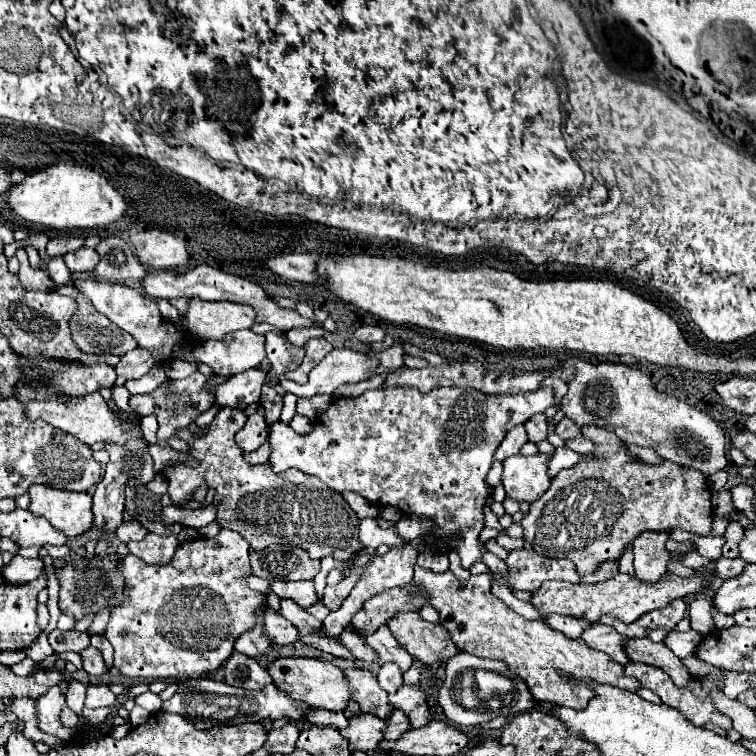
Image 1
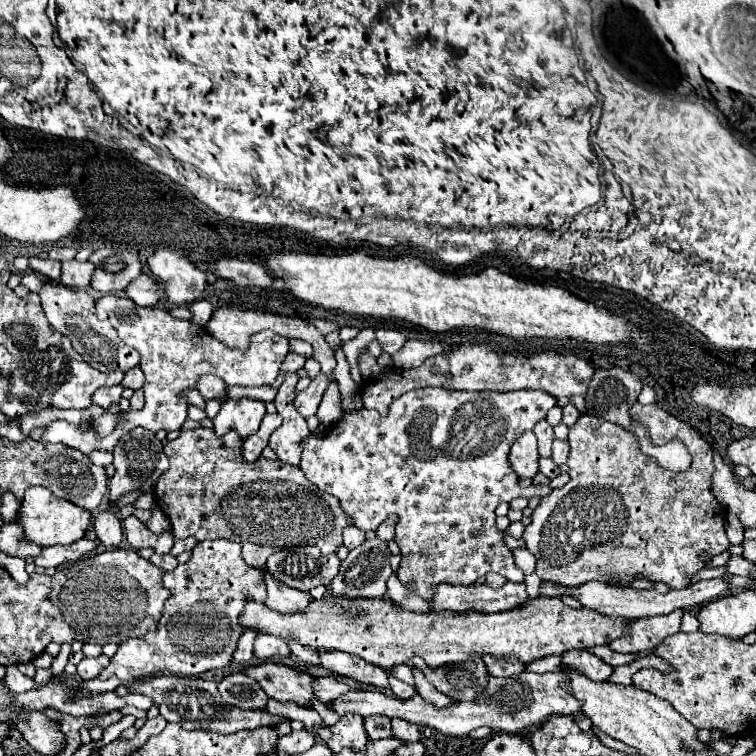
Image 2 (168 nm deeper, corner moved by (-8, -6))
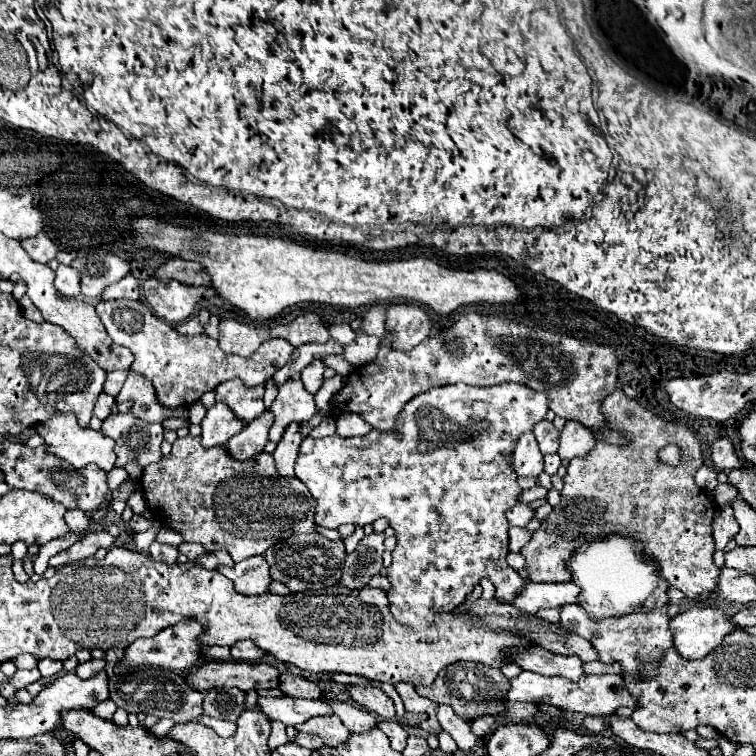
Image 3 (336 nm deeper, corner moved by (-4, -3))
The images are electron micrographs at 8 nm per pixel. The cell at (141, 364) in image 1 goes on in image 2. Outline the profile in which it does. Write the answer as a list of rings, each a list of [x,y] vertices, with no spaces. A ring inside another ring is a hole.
[[[131,367],[131,371],[125,373],[123,385],[131,387],[131,389],[141,389],[143,387],[143,371],[139,367]]]

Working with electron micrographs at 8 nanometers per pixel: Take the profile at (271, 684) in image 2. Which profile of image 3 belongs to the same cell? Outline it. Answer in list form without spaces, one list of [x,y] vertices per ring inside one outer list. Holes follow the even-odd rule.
[[[203,662],[193,672],[185,672],[183,678],[191,688],[197,692],[213,690],[213,688],[239,688],[259,690],[259,688],[277,688],[279,686],[279,672],[271,664],[265,662]]]

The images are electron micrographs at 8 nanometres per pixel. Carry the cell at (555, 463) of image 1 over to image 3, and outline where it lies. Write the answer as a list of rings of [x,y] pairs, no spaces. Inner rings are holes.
[[[503,382],[499,386],[469,386],[469,384],[453,384],[453,386],[439,386],[433,388],[429,392],[423,392],[419,396],[415,396],[411,402],[405,404],[405,408],[401,410],[401,414],[397,416],[397,422],[393,426],[393,430],[389,432],[379,432],[379,430],[371,430],[367,436],[363,438],[341,438],[337,434],[327,436],[327,438],[305,438],[301,442],[299,448],[299,456],[295,460],[295,472],[297,478],[309,488],[311,496],[317,502],[315,508],[315,524],[337,530],[341,524],[373,524],[377,518],[387,518],[389,526],[395,530],[397,536],[397,546],[393,550],[393,562],[387,568],[387,580],[391,584],[391,588],[387,590],[389,596],[389,604],[391,604],[391,612],[395,616],[395,620],[403,626],[415,628],[415,630],[423,630],[427,628],[435,616],[445,614],[445,612],[453,612],[459,604],[465,602],[465,596],[479,584],[481,578],[489,578],[495,586],[495,600],[501,602],[509,602],[513,600],[513,596],[517,596],[519,590],[523,590],[525,580],[507,566],[505,556],[509,554],[507,544],[509,544],[509,522],[505,518],[505,510],[509,510],[511,506],[517,504],[519,494],[523,492],[517,484],[517,476],[511,464],[511,452],[515,448],[515,440],[519,440],[519,436],[523,432],[533,430],[533,426],[543,420],[547,416],[547,396],[543,392],[535,392],[523,384],[515,384],[515,382]]]

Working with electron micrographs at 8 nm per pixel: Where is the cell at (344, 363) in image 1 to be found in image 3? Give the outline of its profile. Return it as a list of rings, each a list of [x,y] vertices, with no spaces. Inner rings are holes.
[[[287,380],[279,386],[279,394],[271,404],[275,422],[269,430],[269,440],[279,442],[289,422],[307,422],[315,414],[315,400],[305,390],[301,380]]]

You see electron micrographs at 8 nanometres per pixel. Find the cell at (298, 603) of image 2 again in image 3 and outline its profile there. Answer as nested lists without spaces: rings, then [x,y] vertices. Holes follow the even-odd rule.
[[[251,556],[233,566],[219,566],[217,570],[233,582],[239,594],[259,596],[259,594],[265,594],[269,588],[271,576],[263,556]]]

